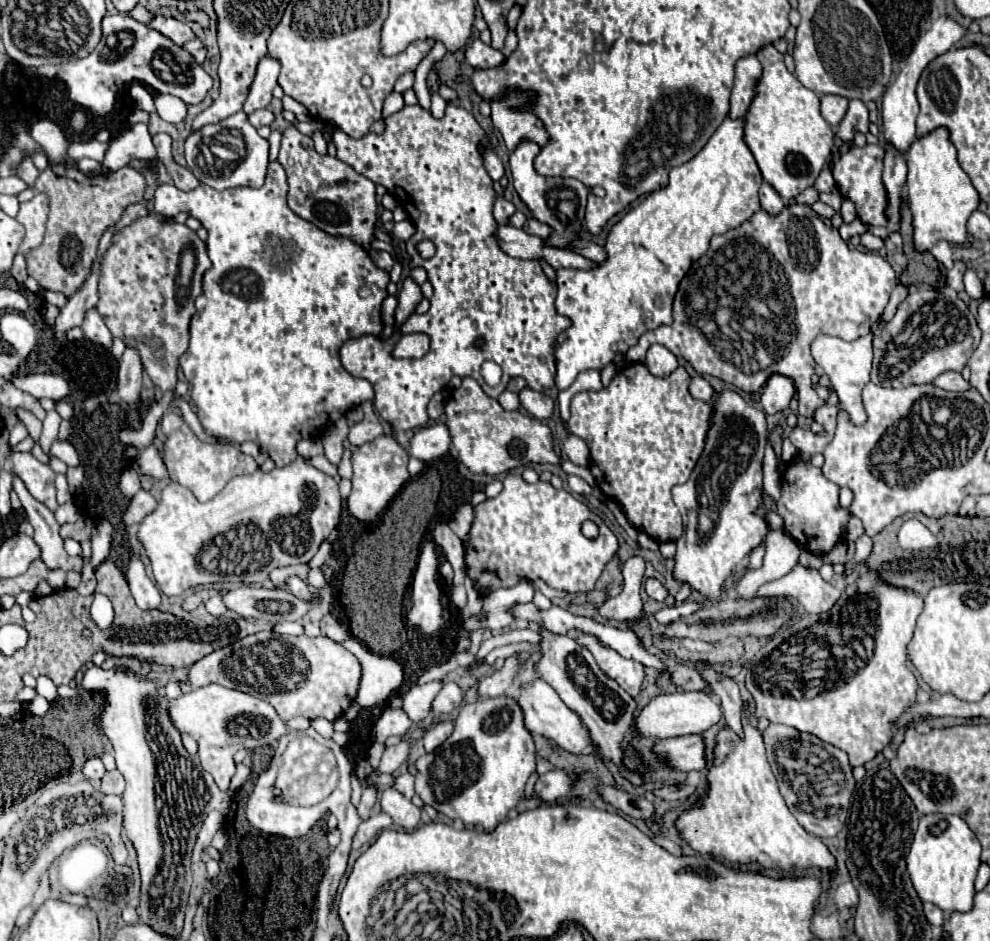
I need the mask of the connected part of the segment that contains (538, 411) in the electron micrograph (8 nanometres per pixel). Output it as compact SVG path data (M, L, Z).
M525 388L519 392L519 402L531 416L535 416L539 420L551 418L551 414L553 414L553 400L543 392L535 392L531 388Z

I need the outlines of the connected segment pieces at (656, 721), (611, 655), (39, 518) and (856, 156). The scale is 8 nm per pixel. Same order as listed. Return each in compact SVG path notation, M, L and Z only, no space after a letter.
M677 690L673 694L663 694L653 698L635 718L635 724L643 736L649 738L673 738L673 736L689 736L709 730L721 720L721 702L705 692L685 692Z
M579 634L575 638L575 642L583 648L587 648L599 668L611 678L615 680L625 692L629 692L633 698L639 694L639 684L643 682L645 678L645 666L641 662L635 662L635 660L629 660L629 658L623 658L619 652L615 652L613 648L605 646L599 642L597 636L593 634Z
M13 476L13 490L17 492L19 500L21 500L21 508L27 514L27 520L31 522L31 526L35 528L33 540L41 546L43 552L43 562L49 570L57 570L57 568L65 568L67 566L67 552L63 548L63 538L59 534L59 522L55 520L55 514L45 508L41 502L37 502L29 490L23 486L23 480Z
M865 144L863 148L851 146L851 150L833 164L833 178L835 178L837 190L855 204L857 218L867 226L887 226L887 216L885 216L887 194L881 182L883 156L885 156L885 150L879 144Z

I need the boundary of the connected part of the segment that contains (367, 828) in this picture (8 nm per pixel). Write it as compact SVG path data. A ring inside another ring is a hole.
M371 816L369 820L363 820L355 838L353 838L353 850L359 850L363 846L367 846L381 830L391 826L391 818L389 816Z

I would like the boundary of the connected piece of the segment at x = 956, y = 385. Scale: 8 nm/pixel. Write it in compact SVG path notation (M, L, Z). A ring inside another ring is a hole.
M943 372L939 378L935 378L933 384L943 390L973 390L973 386L961 376L961 372Z

